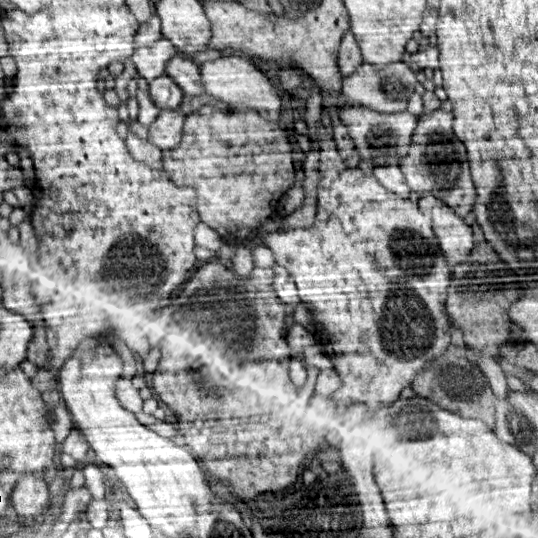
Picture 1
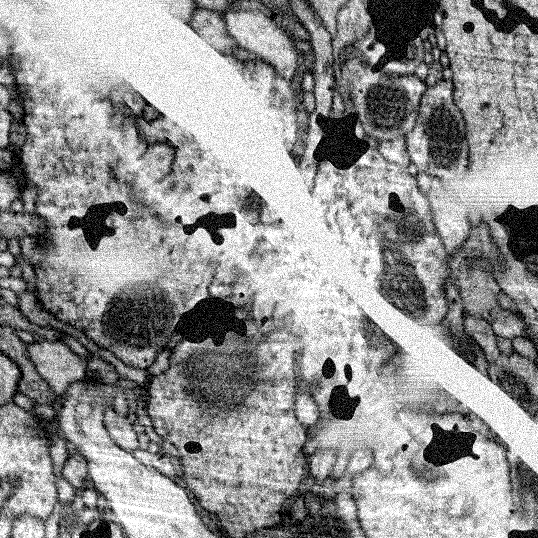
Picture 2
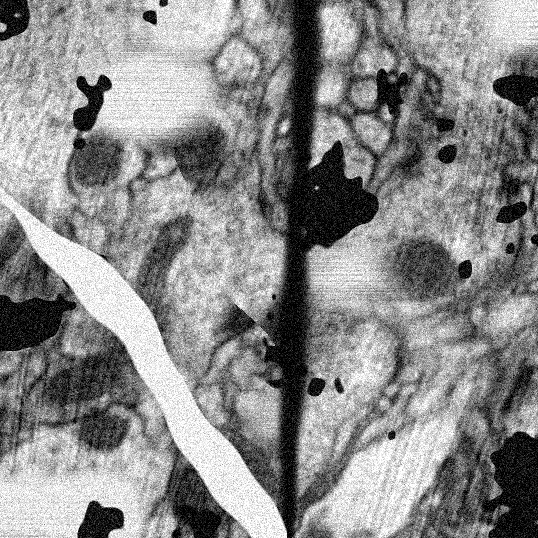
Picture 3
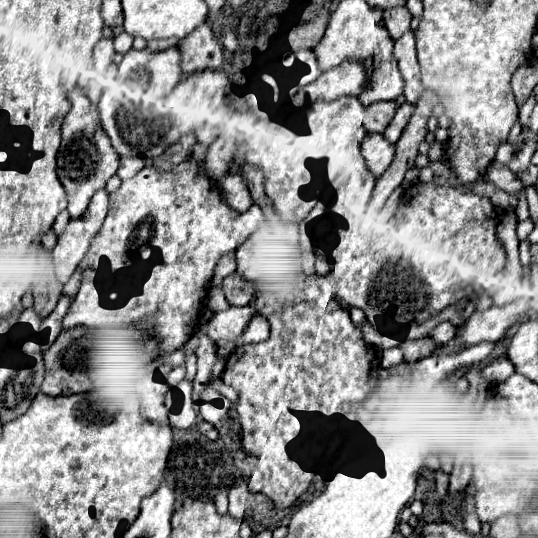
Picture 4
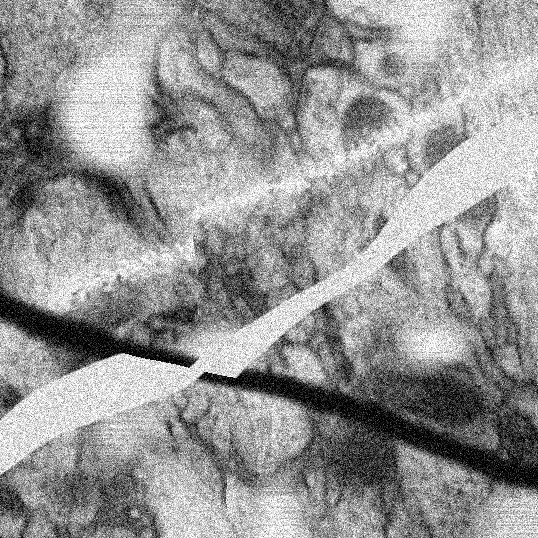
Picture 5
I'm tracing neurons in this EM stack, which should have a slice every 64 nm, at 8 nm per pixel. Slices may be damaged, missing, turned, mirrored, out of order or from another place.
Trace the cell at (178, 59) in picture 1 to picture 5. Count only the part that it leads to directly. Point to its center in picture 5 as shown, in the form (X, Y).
(235, 108)

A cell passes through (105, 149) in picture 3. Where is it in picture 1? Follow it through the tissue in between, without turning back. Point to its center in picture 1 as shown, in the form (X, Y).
(438, 164)

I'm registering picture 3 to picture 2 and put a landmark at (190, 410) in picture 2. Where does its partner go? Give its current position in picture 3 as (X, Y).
(344, 366)

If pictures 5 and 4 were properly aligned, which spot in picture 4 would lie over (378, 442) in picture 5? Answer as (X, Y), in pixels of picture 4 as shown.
(179, 451)

